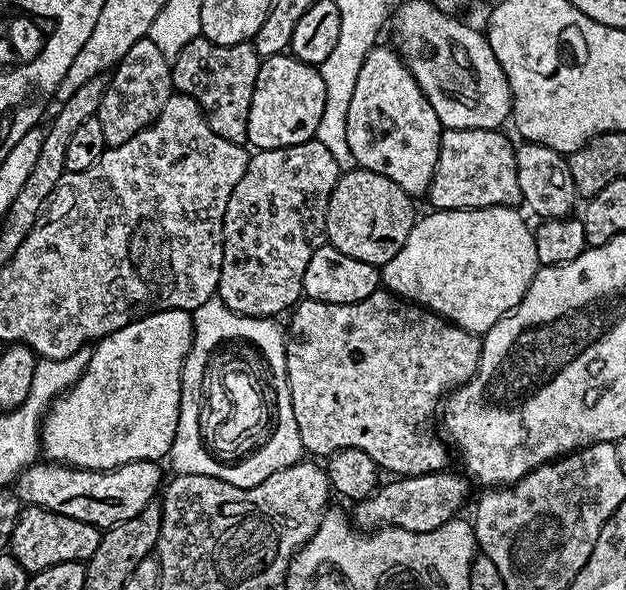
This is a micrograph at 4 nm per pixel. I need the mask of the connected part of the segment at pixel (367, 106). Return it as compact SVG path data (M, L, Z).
M376 45L364 57L364 65L356 77L356 89L352 89L352 102L348 105L348 149L352 149L355 164L363 171L380 173L388 181L396 181L404 193L411 197L425 196L436 173L436 161L440 157L442 122L436 117L436 109L428 105L428 97L412 77L406 60L393 46Z

